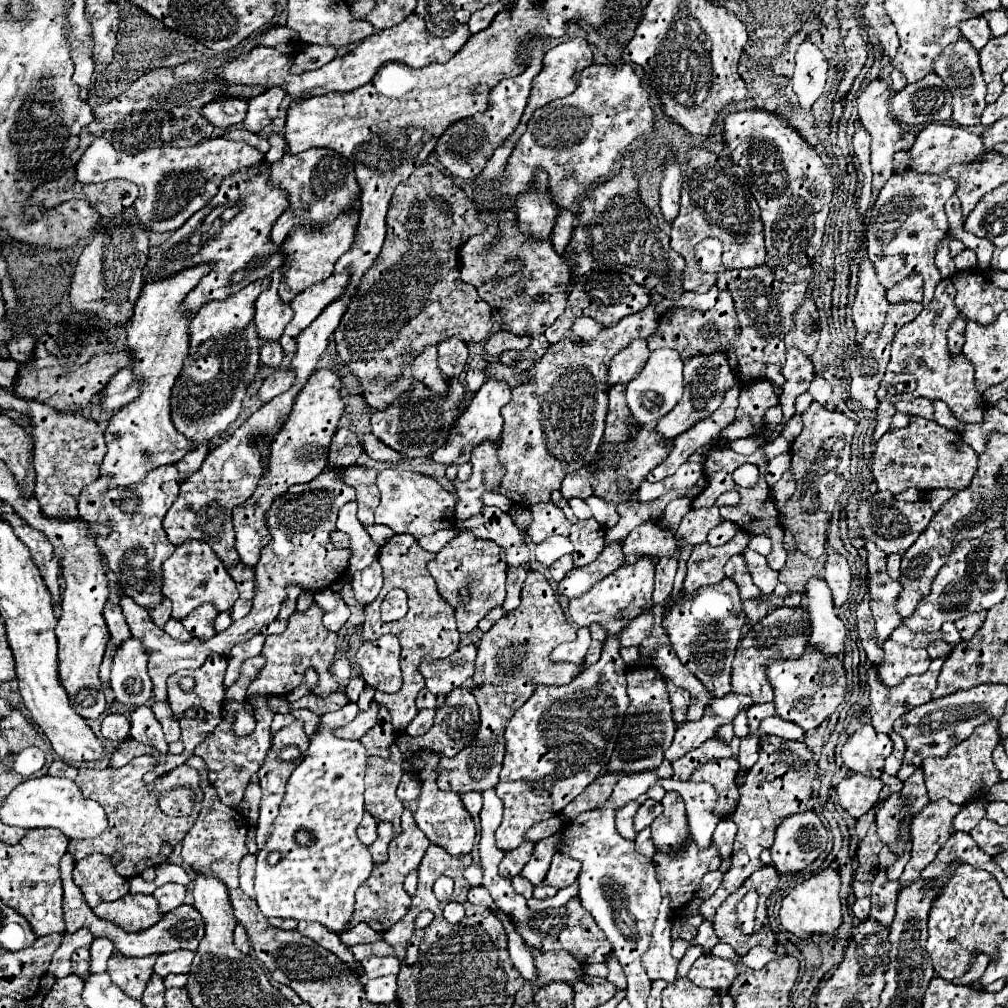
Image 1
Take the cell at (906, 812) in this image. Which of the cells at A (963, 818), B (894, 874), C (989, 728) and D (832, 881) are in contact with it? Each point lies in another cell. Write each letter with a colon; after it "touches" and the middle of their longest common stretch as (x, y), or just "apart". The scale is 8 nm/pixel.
A: apart
B: touches (904, 850)
C: touches (925, 784)
D: apart

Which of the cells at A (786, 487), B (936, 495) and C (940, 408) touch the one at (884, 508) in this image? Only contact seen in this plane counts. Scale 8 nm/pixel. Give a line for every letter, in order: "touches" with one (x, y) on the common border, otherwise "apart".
A: apart
B: touches (928, 503)
C: apart

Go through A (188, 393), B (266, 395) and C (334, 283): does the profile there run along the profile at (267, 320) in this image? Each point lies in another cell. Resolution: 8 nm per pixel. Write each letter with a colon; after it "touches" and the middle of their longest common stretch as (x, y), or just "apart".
A: touches (253, 310)
B: apart
C: touches (288, 321)

